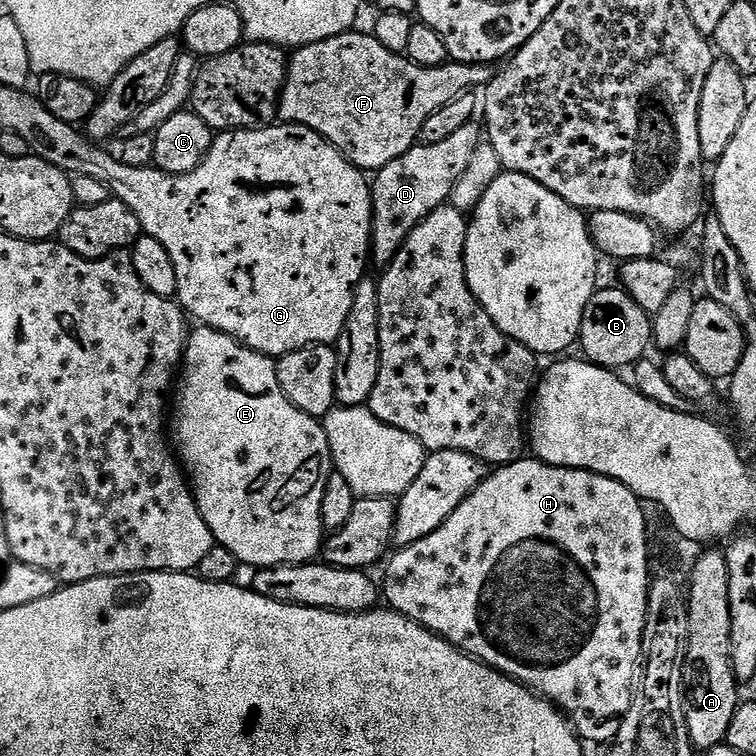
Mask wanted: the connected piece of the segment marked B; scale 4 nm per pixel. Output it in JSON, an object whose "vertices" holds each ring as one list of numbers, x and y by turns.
{"vertices":[[601,287,593,292,584,311,578,344,584,347,583,355,591,363,601,368,628,370,637,360,645,359,644,351,652,344,652,321,649,313,641,310,623,287,615,287]]}

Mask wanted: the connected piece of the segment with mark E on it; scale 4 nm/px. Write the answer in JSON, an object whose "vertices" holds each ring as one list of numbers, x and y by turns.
{"vertices":[[200,326,197,329,197,332,195,329,189,335,188,344,184,348,182,371,174,388,174,403,170,408,170,440,195,495,198,510,206,526,210,526,212,539,219,547,230,550,230,554,234,554,234,558,241,565,249,564,252,570,278,568,287,564,311,564,321,555,326,539,326,529,322,522,322,494,326,490,328,477,334,471,332,451,324,433,324,425,317,417,298,410,284,397,276,373,276,360,273,357,263,356,260,352,250,350,234,338,213,328]]}

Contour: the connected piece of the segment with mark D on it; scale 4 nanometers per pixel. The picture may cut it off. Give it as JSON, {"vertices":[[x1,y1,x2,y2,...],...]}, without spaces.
{"vertices":[[473,122,462,126,446,142,437,144,417,143,402,158,394,158,379,172,371,177,372,189,372,246,370,260,373,265,387,266,402,250,406,238,425,220,430,213,445,207,451,201,454,186,470,160,474,158,476,149,482,143,482,128]]}

